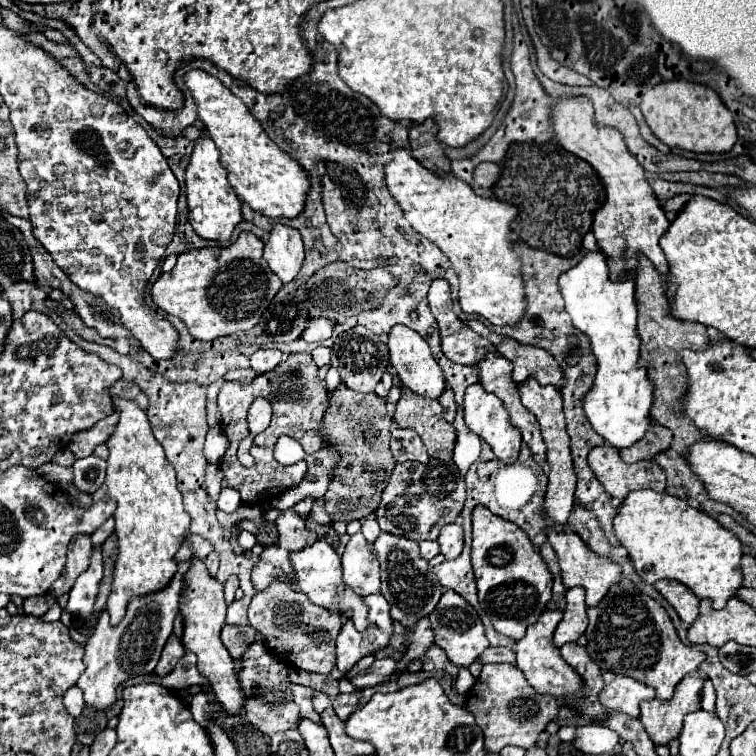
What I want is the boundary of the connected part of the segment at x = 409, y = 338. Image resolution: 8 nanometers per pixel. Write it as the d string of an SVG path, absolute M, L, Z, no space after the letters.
M394 325L392 331L388 333L388 351L390 351L390 365L398 371L398 377L402 385L412 389L418 395L438 399L440 393L444 391L444 373L440 371L436 359L430 353L428 343L410 327L406 325Z

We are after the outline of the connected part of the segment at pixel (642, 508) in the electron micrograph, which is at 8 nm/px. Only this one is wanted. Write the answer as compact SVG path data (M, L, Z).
M630 491L614 517L614 533L620 545L626 547L628 557L644 583L652 585L660 579L680 581L698 599L710 599L716 609L724 607L726 601L736 595L738 587L742 587L742 547L736 535L726 531L714 517L666 491Z

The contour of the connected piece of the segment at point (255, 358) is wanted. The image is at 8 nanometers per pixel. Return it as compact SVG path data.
M260 349L260 351L252 353L250 367L256 373L266 373L266 371L272 371L280 361L282 361L282 351L280 349Z

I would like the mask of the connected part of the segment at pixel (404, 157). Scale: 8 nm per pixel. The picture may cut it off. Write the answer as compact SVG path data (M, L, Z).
M394 149L394 159L384 165L384 181L390 195L402 207L414 231L432 241L450 259L458 281L458 301L464 313L476 313L492 325L512 325L524 315L524 287L520 261L512 251L510 221L516 207L498 199L486 199L452 175L436 175L422 167L406 149Z

